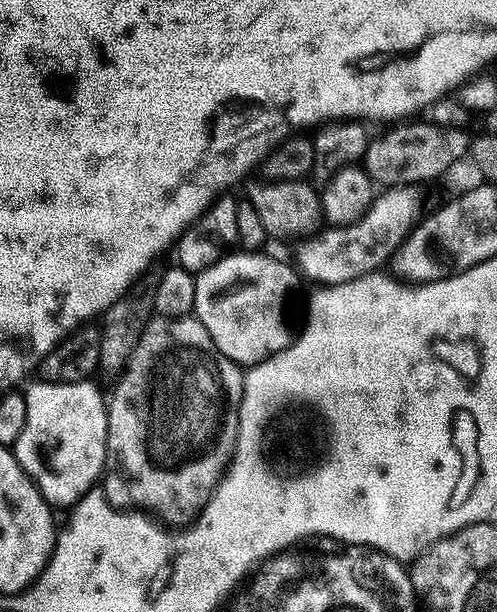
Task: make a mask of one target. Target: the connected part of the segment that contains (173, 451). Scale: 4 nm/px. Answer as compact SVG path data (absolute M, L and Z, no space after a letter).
M159 315L153 316L152 320L148 322L146 331L142 331L142 339L138 339L138 347L134 347L124 372L119 374L117 381L120 382L117 383L116 390L113 391L112 397L110 393L106 401L108 406L108 460L102 474L103 500L109 501L115 509L147 511L172 527L184 527L195 521L196 514L211 499L216 485L223 479L224 470L231 463L232 453L236 450L244 375L245 370L241 366L226 359L226 355L222 355L222 351L218 351L218 347L214 347L214 339L210 339L210 331L206 331L206 327L202 327L202 323L195 315L175 319Z

